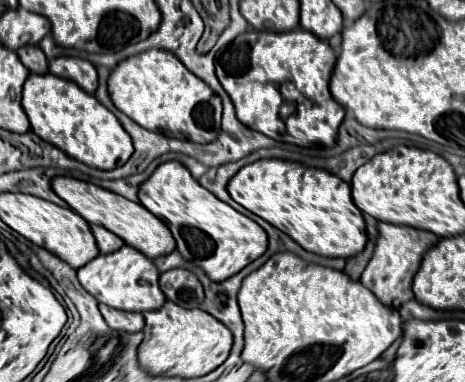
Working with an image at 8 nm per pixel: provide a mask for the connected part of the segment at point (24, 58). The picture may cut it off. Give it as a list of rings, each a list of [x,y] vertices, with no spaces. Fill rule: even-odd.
[[[27,45],[23,49],[17,49],[17,55],[21,59],[21,63],[31,71],[31,73],[47,73],[49,71],[49,61],[43,55],[43,51],[35,45]]]

